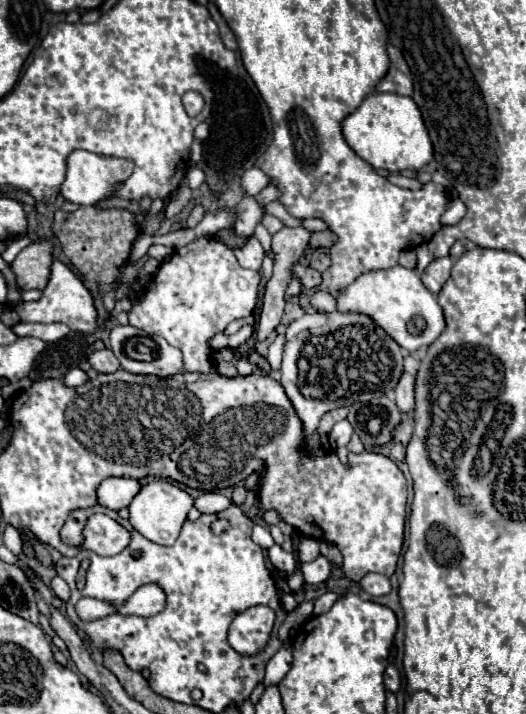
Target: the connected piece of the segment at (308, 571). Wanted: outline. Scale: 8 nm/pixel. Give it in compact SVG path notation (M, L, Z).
M318 556L314 562L300 563L300 568L304 572L304 578L308 584L320 584L320 582L328 580L332 564L324 556Z

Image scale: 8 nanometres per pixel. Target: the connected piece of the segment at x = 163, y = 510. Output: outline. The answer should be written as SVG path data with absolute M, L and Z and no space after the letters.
M152 480L152 482L146 482L140 488L140 492L132 498L128 520L134 526L134 530L140 532L150 542L160 544L160 546L172 546L176 542L180 528L186 522L186 516L192 506L194 506L194 498L180 486L176 486L168 480Z

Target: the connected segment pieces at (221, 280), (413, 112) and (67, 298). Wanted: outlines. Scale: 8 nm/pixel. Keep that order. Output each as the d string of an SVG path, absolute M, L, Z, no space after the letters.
M200 238L176 248L170 260L160 264L146 294L136 298L128 312L130 326L146 334L160 334L180 348L186 372L212 372L212 350L206 342L210 336L224 332L232 320L252 314L258 300L258 284L260 274L242 268L228 246L216 238Z
M382 92L370 94L364 102L342 120L342 134L348 146L370 166L384 168L388 172L396 170L420 170L432 156L432 142L428 138L424 120L412 98Z
M54 260L52 264L52 276L48 286L42 290L42 298L38 302L18 304L18 316L22 322L42 322L42 324L64 322L72 330L80 330L86 334L92 334L96 330L96 310L90 292L74 276L74 272L68 266L64 266L60 260Z

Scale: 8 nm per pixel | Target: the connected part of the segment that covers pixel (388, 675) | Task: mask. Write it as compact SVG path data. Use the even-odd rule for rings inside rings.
M394 666L386 668L386 672L384 672L384 686L392 694L398 692L398 688L400 688L400 674L398 674L398 670Z

